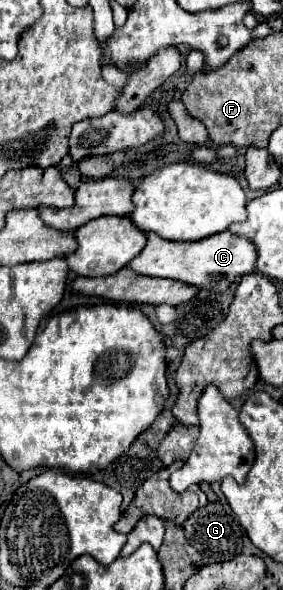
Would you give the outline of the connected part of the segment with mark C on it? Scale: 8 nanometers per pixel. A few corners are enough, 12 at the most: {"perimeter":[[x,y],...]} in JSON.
{"perimeter":[[229,230],[199,242],[151,232],[129,268],[225,290],[255,272],[255,244]]}

